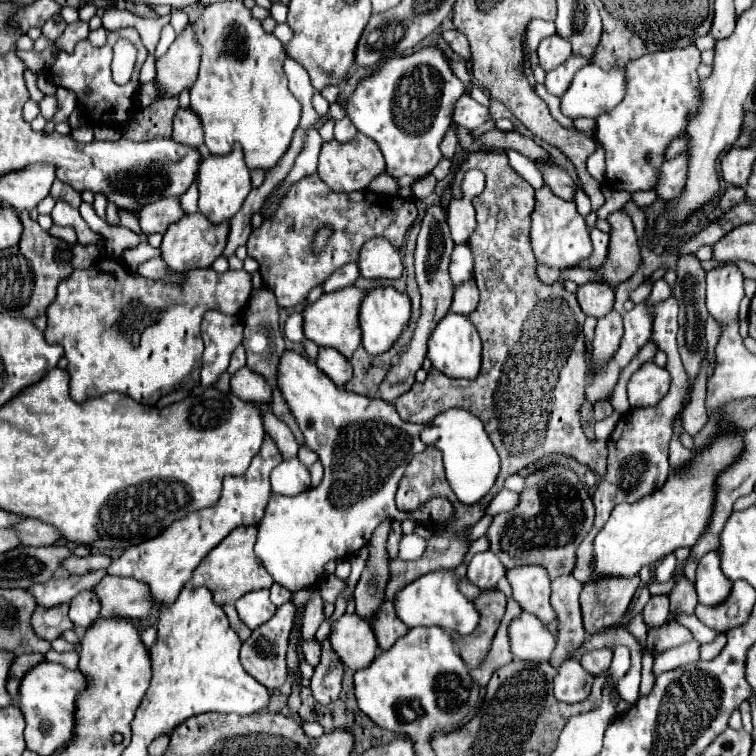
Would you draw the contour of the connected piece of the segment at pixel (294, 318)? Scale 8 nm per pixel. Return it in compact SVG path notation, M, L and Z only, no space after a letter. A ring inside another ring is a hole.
M293 312L287 322L285 322L285 336L291 342L301 342L303 340L303 316L301 312Z

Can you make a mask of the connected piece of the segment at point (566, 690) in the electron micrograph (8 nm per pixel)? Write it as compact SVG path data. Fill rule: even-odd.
M567 660L557 668L557 676L553 678L553 696L567 704L583 702L591 692L593 680L595 676L591 676L579 660Z

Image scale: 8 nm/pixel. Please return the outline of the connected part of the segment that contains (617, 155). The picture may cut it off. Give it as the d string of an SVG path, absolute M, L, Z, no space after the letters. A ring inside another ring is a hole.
M689 44L687 48L671 48L671 50L645 54L627 64L627 96L611 112L605 112L595 120L597 122L595 138L605 150L605 178L613 190L625 190L625 192L651 190L651 184L655 184L655 172L663 162L663 152L667 144L673 138L681 136L683 128L687 126L687 116L695 112L699 106L699 92L697 92L699 62L701 62L699 50L695 48L695 44Z

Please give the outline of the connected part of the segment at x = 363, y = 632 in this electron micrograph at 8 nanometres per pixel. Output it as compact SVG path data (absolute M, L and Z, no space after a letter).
M343 614L331 624L329 642L333 652L349 670L361 670L377 654L377 640L369 622L357 614Z

